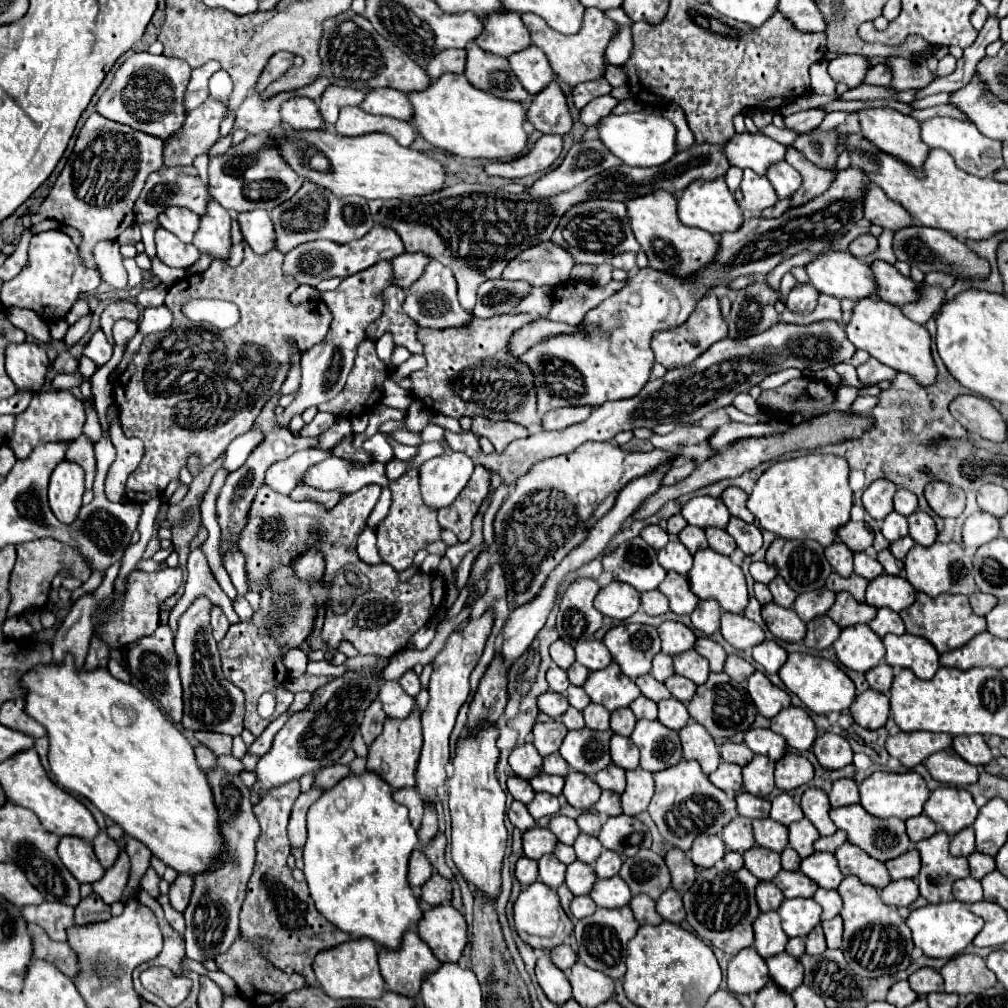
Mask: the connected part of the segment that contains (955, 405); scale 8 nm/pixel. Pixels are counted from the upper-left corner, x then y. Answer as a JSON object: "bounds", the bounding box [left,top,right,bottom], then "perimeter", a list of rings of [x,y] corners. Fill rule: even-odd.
{"bounds":[949,394,1007,442],"perimeter":[[[963,394],[949,404],[949,410],[953,418],[971,434],[993,442],[1003,442],[1007,438],[1005,420],[987,398]]]}

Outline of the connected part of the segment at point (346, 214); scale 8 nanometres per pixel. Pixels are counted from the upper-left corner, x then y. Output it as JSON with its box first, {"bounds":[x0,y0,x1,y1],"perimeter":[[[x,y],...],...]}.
{"bounds":[271,182,373,254],"perimeter":[[[305,182],[291,200],[279,204],[279,208],[273,208],[271,220],[275,224],[275,248],[283,254],[303,242],[321,238],[337,244],[347,244],[351,240],[363,238],[373,228],[373,216],[369,212],[367,200],[359,196],[337,198],[331,190],[315,186],[313,182]]]}

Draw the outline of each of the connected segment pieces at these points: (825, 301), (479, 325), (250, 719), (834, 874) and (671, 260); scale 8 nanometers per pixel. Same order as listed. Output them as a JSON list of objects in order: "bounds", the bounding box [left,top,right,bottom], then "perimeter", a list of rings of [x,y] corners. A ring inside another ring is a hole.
[{"bounds":[781,294,841,324],"perimeter":[[[819,294],[819,302],[815,312],[807,314],[807,316],[795,316],[789,310],[785,310],[781,314],[781,322],[795,322],[795,324],[811,324],[811,322],[819,322],[819,320],[841,320],[841,306],[839,300],[835,300],[835,296],[827,296],[827,294]]]},{"bounds":[411,314,539,426],"perimeter":[[[501,314],[493,318],[471,318],[471,324],[465,324],[463,328],[445,328],[435,330],[419,327],[418,340],[423,344],[424,356],[427,360],[427,368],[413,372],[411,376],[411,394],[413,398],[421,400],[431,412],[445,414],[451,418],[461,416],[485,416],[489,420],[511,420],[521,426],[531,426],[539,422],[537,408],[535,408],[535,384],[533,374],[527,366],[523,366],[517,358],[509,356],[507,352],[507,340],[509,336],[521,328],[523,324],[531,322],[531,314]]]},{"bounds":[217,566,327,736],"perimeter":[[[281,566],[275,570],[271,582],[263,588],[261,592],[261,606],[259,610],[253,614],[253,622],[239,622],[233,624],[225,638],[217,644],[219,654],[221,654],[221,664],[223,664],[223,674],[229,682],[233,682],[237,688],[241,688],[245,692],[247,698],[247,712],[245,712],[245,728],[249,728],[253,732],[253,736],[259,736],[277,716],[281,716],[283,712],[289,710],[291,702],[293,702],[293,694],[285,692],[279,688],[279,682],[287,680],[287,670],[281,662],[281,654],[279,654],[279,644],[281,646],[291,646],[297,648],[309,634],[313,628],[313,614],[315,614],[315,606],[317,602],[327,602],[327,592],[323,588],[323,582],[315,582],[315,584],[305,584],[295,580],[293,576],[293,568],[289,566]],[[277,686],[277,710],[273,712],[271,718],[263,720],[257,714],[257,700],[263,692],[275,690]]]},{"bounds":[801,852,843,890],"perimeter":[[[813,852],[811,856],[801,860],[801,872],[809,876],[817,886],[827,890],[835,890],[843,880],[843,874],[837,866],[837,860],[831,852]]]},{"bounds":[625,192,719,278],"perimeter":[[[651,192],[647,196],[627,200],[625,206],[631,220],[631,230],[645,254],[649,256],[651,268],[685,278],[695,274],[699,268],[703,268],[715,258],[719,238],[697,228],[687,228],[681,222],[677,218],[677,196],[673,192]],[[655,238],[661,238],[661,246],[655,244]]]}]

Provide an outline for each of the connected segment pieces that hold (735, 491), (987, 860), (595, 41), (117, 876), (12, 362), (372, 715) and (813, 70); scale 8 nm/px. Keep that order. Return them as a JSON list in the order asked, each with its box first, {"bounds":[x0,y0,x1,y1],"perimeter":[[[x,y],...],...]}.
[{"bounds":[721,488,755,522],"perimeter":[[[727,488],[723,494],[721,494],[721,500],[725,502],[725,506],[729,508],[729,512],[731,512],[731,516],[735,516],[735,518],[741,518],[741,520],[745,520],[745,522],[753,522],[755,520],[755,516],[747,510],[747,506],[745,506],[745,502],[747,502],[747,494],[741,490],[741,488]]]},{"bounds":[969,852,995,880],"perimeter":[[[975,852],[975,854],[969,856],[969,866],[971,866],[971,876],[975,880],[981,880],[985,874],[995,870],[995,860],[991,856],[987,856],[987,854]]]},{"bounds":[521,8,617,86],"perimeter":[[[585,8],[583,28],[575,36],[563,36],[561,32],[551,30],[545,20],[535,14],[521,14],[521,20],[531,34],[531,42],[545,52],[555,76],[561,78],[565,84],[575,86],[579,82],[587,82],[605,74],[605,48],[609,44],[609,38],[617,30],[617,24],[603,12],[599,12],[599,8]]]},{"bounds":[93,838,131,904],"perimeter":[[[125,838],[119,840],[121,842],[121,852],[119,852],[119,858],[115,860],[115,864],[111,868],[105,870],[103,874],[103,880],[97,880],[93,884],[93,892],[97,892],[103,902],[107,904],[113,904],[121,898],[125,886],[127,886],[127,880],[129,880],[129,868],[131,868],[131,860],[123,848],[123,842]]]},{"bounds":[5,342,49,392],"perimeter":[[[23,342],[9,344],[5,352],[5,368],[17,390],[37,392],[47,376],[49,358],[41,344]]]},{"bounds":[359,700,385,746],"perimeter":[[[375,700],[365,711],[363,722],[359,727],[359,732],[367,746],[371,746],[371,742],[381,734],[383,722],[385,722],[385,712],[383,712],[381,702]]]},{"bounds":[809,59,832,95],"perimeter":[[[823,59],[811,65],[809,69],[811,78],[811,92],[820,95],[832,95],[832,85],[828,85],[828,61]]]}]

